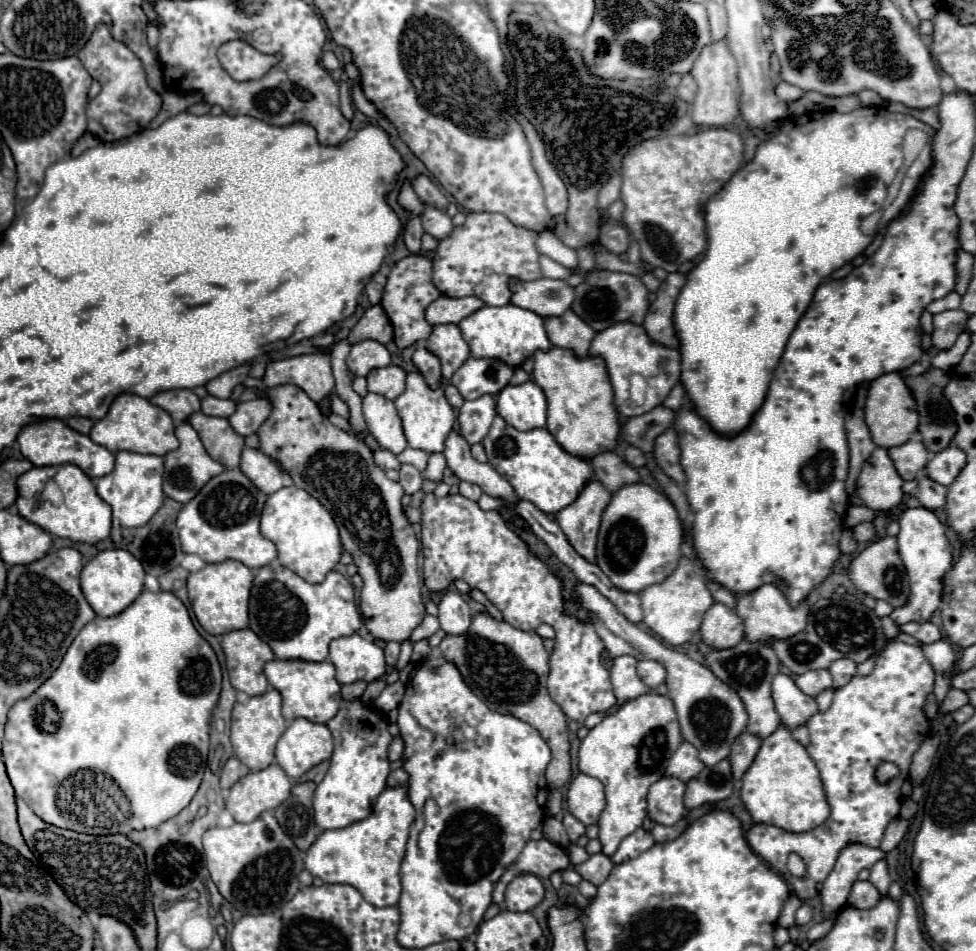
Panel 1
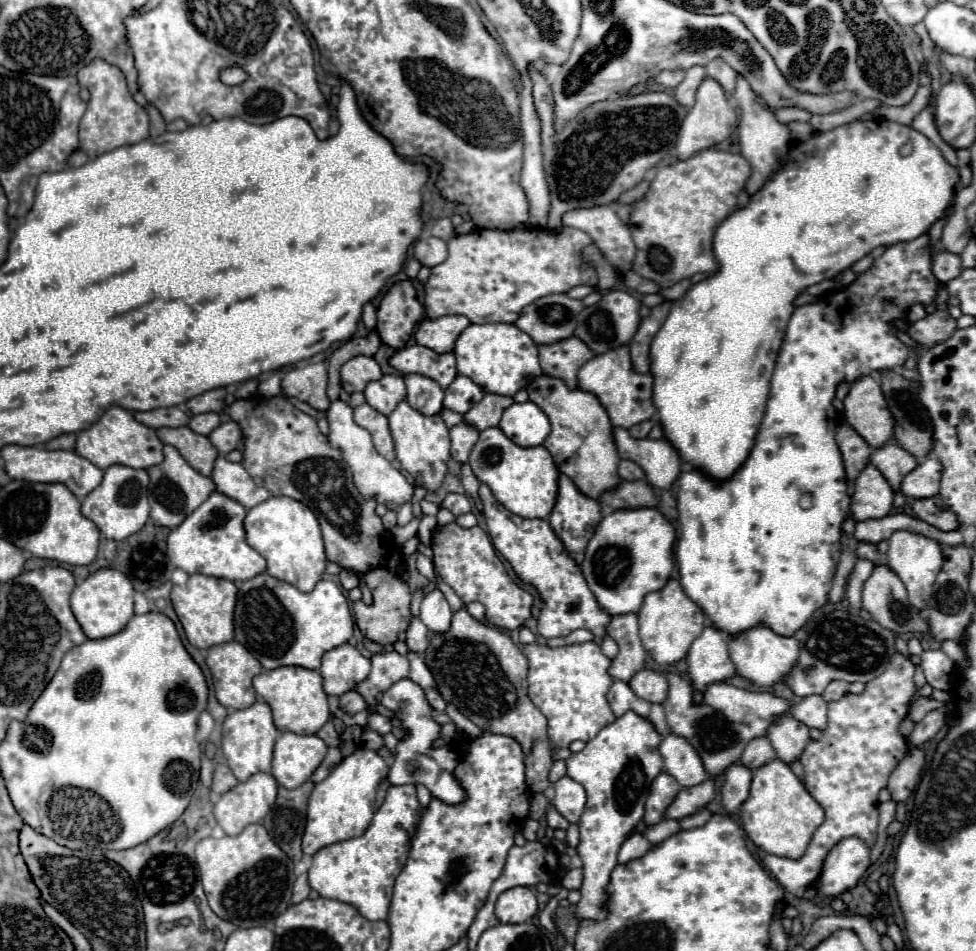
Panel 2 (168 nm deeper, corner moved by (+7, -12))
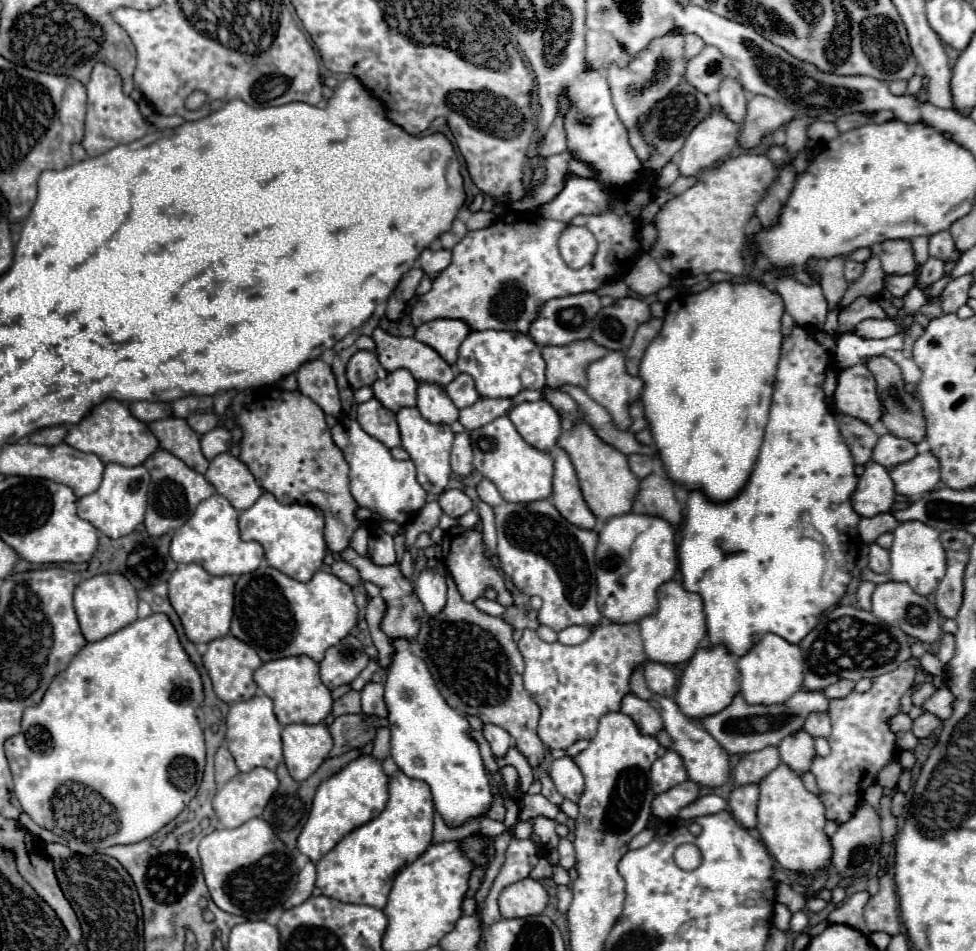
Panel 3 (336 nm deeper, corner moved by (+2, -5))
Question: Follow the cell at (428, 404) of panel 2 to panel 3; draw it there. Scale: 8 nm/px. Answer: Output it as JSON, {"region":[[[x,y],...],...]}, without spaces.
{"region":[[[422,383],[418,387],[418,411],[430,423],[450,425],[458,419],[458,409],[442,391],[442,387],[430,383]]]}

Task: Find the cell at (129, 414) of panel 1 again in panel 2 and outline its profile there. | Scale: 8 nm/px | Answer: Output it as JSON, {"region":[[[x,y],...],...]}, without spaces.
{"region":[[[111,406],[105,410],[105,414],[87,430],[77,434],[77,446],[75,452],[83,458],[87,458],[89,462],[93,462],[95,466],[99,466],[101,470],[113,466],[113,464],[123,464],[129,468],[151,468],[155,464],[163,462],[163,442],[157,438],[155,430],[137,422],[133,412],[119,408],[119,406]]]}

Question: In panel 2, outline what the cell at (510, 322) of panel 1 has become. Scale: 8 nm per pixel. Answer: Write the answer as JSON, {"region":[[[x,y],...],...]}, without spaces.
{"region":[[[469,324],[459,334],[453,354],[457,356],[457,372],[493,394],[513,396],[517,390],[526,388],[527,378],[541,374],[537,344],[515,324]]]}

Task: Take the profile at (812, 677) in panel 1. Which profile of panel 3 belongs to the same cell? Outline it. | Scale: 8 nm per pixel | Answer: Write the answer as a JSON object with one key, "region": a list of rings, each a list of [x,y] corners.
{"region":[[[820,713],[820,717],[808,717],[808,721],[804,723],[804,731],[810,737],[828,737],[830,735],[830,719],[828,713]]]}

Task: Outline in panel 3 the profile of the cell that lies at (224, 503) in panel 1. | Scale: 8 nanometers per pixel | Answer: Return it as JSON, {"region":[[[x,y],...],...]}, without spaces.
{"region":[[[214,493],[196,507],[194,515],[180,529],[174,531],[170,557],[176,563],[198,563],[210,575],[244,575],[260,567],[264,559],[264,549],[260,543],[240,539],[238,511],[230,505],[226,497]]]}

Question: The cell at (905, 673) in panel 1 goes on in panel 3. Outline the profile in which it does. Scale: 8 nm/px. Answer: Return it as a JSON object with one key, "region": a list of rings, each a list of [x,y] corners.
{"region":[[[906,661],[898,669],[874,677],[870,691],[852,691],[848,697],[830,701],[830,755],[816,757],[810,769],[816,777],[818,787],[822,789],[820,799],[826,805],[828,819],[834,819],[838,823],[848,821],[862,797],[860,793],[864,793],[864,789],[868,789],[876,781],[878,771],[896,757],[896,737],[888,727],[888,717],[900,713],[900,697],[912,687],[914,673],[914,667]]]}

